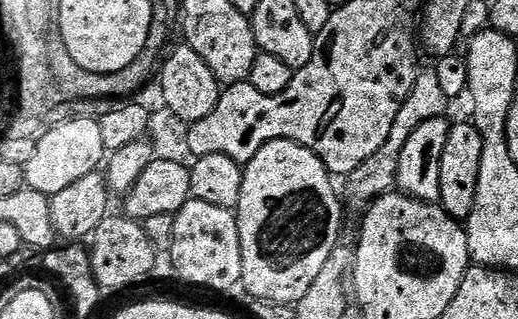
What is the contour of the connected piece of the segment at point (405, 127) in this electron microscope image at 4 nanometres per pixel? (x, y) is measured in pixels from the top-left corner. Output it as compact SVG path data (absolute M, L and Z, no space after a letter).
M434 68L420 69L417 84L413 84L413 92L409 92L405 104L401 104L401 112L397 112L397 120L393 120L393 132L389 132L389 140L385 140L385 144L381 144L381 148L377 148L377 152L373 152L373 156L369 156L369 160L365 160L365 164L361 164L361 168L357 168L346 179L346 201L348 203L351 201L353 205L360 208L366 208L376 198L392 193L397 186L395 180L397 164L401 160L401 151L409 141L409 136L413 136L415 129L421 128L425 120L444 117L448 113L447 106L449 106L449 99L445 96L445 91L441 89L441 83L437 81L437 72Z

